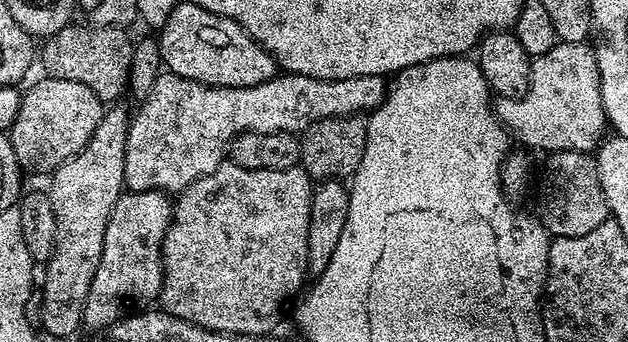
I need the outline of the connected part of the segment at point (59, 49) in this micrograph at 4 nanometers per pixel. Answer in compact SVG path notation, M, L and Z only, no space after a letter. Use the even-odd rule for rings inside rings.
M71 25L60 29L45 40L40 47L40 63L51 79L64 81L80 81L80 85L88 85L92 93L104 105L113 104L122 93L127 92L129 67L132 65L134 43L129 39L124 27L77 27Z

